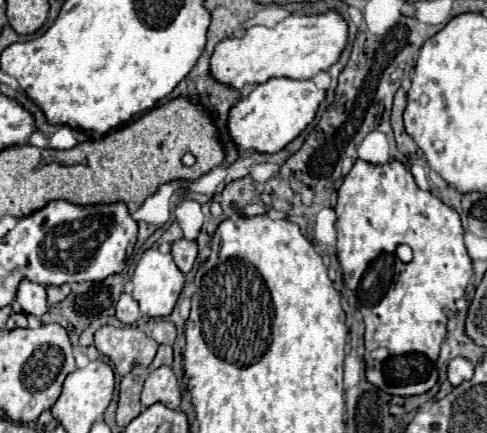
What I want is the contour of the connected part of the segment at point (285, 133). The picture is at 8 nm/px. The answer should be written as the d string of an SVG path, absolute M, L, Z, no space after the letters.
M269 78L267 82L257 84L249 94L241 96L239 102L229 110L227 134L239 152L279 152L311 124L323 98L325 90L319 90L313 80Z

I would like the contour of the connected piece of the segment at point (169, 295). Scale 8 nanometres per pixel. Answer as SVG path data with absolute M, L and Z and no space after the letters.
M155 246L145 250L135 272L133 272L133 298L139 302L139 310L143 316L149 316L149 318L165 318L171 314L177 298L179 298L179 292L183 288L183 282L185 282L185 276L183 272L175 266L171 254L161 254Z

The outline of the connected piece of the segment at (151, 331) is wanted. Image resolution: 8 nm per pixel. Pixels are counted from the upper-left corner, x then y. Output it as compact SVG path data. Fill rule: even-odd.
M149 320L143 326L143 332L147 336L151 336L157 344L173 344L175 336L177 336L175 326L171 322L165 322L165 320Z

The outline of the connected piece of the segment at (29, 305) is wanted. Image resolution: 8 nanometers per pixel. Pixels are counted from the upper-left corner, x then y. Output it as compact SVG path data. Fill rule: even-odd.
M21 282L19 284L17 302L21 304L23 312L33 314L33 316L43 316L49 310L45 288L39 284L33 284L33 282Z

